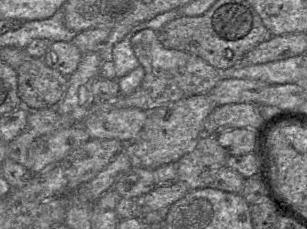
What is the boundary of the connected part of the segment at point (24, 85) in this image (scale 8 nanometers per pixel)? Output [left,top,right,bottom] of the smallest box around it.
[18,57,68,111]

